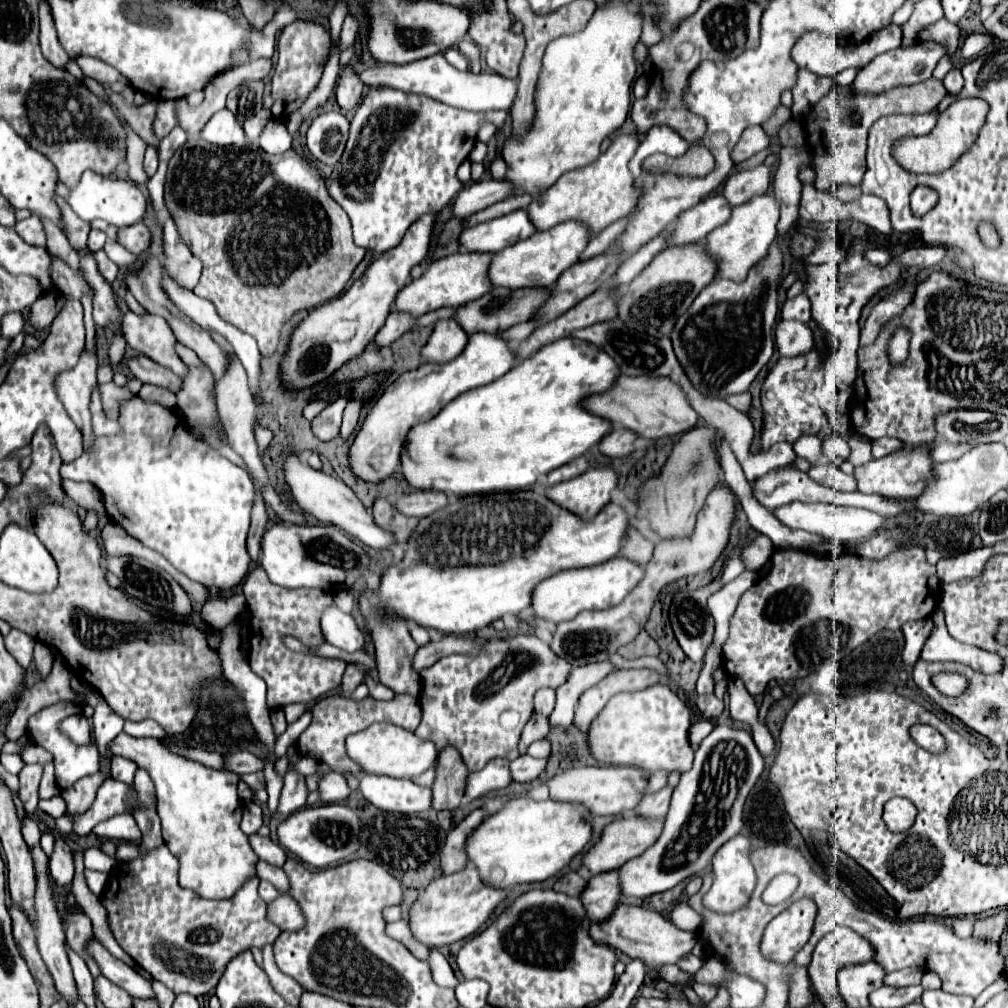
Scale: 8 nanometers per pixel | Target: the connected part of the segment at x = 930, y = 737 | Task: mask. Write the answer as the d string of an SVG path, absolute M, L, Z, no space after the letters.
M915 724L913 728L911 728L911 738L921 746L921 748L925 748L927 752L931 752L931 754L939 754L939 752L945 752L947 750L947 744L945 744L945 740L943 740L943 736L935 730L935 728L931 728L931 726L923 726L923 724Z

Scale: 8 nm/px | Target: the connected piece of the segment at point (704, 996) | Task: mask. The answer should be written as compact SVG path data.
M695 982L695 984L693 984L693 990L695 990L695 994L697 994L705 1004L711 1002L711 1000L715 998L715 994L717 994L717 988L711 986L711 984L699 984L699 982Z

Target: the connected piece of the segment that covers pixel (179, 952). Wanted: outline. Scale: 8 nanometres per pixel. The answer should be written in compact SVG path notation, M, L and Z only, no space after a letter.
M159 846L141 860L115 866L109 874L109 886L101 898L101 904L109 912L109 926L115 940L143 970L147 970L175 994L187 992L193 996L203 996L217 986L227 960L243 950L249 950L251 946L263 948L265 944L273 942L281 930L267 920L267 904L257 894L257 876L247 878L247 884L229 900L205 900L195 892L181 888L177 882L177 872L179 860L175 860L165 846Z

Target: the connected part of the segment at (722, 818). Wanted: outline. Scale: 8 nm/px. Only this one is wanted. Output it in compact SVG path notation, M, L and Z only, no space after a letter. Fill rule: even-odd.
M717 724L697 748L693 768L681 774L659 840L637 860L633 858L621 866L623 894L637 898L659 894L709 868L715 852L741 832L745 800L763 774L763 768L763 756L749 732Z

